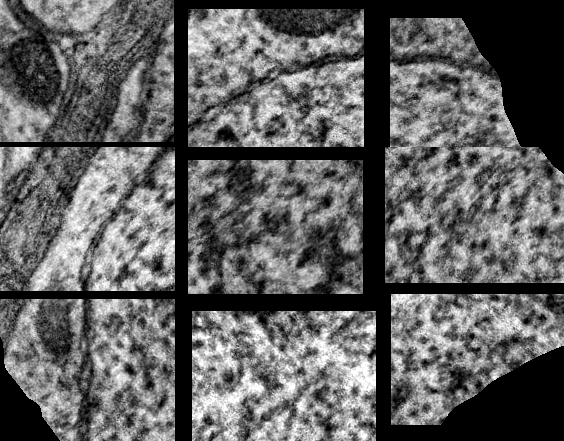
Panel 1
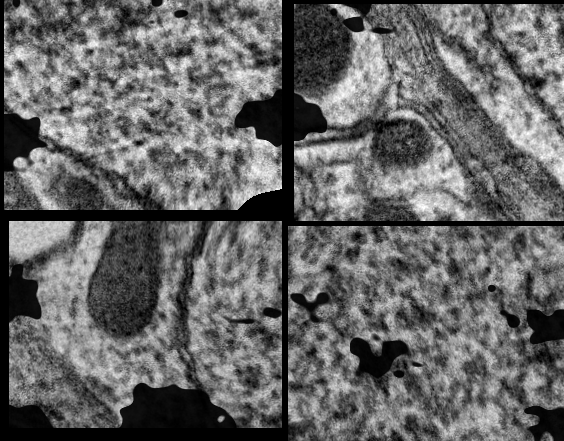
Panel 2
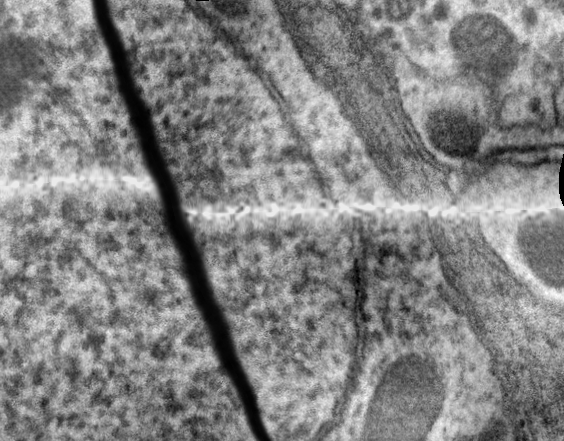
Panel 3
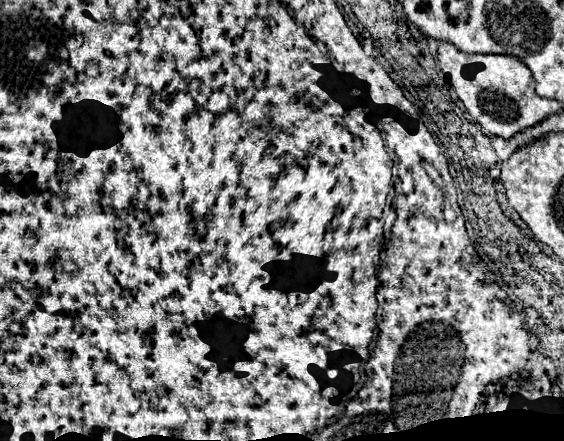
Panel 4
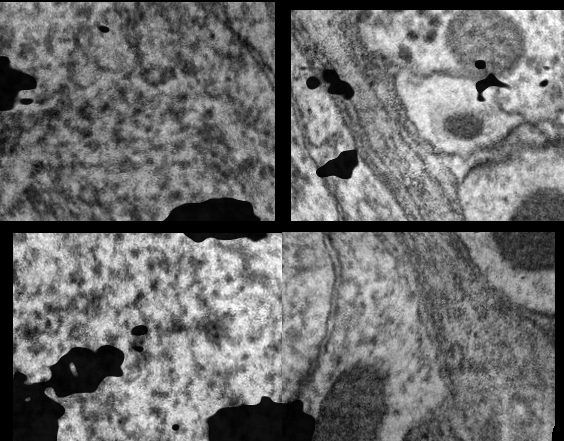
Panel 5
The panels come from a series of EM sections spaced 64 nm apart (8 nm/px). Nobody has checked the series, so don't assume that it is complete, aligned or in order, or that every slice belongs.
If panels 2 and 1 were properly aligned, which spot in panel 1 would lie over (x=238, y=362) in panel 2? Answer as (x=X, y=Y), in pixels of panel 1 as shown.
(x=286, y=115)

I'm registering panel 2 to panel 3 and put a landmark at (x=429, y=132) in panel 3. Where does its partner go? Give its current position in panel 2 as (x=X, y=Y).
(x=422, y=133)

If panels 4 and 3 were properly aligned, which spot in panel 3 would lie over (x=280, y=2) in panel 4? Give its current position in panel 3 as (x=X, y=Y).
(x=228, y=36)

